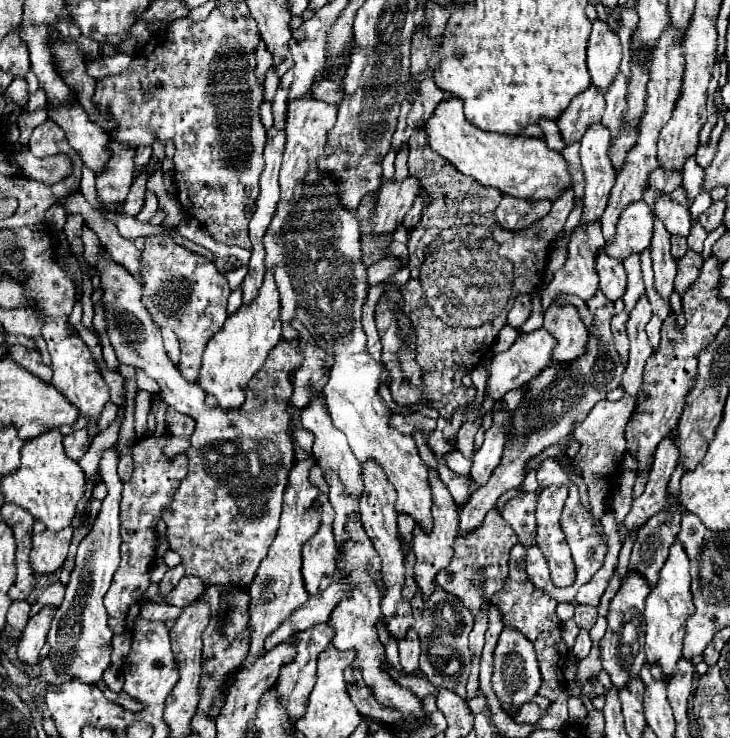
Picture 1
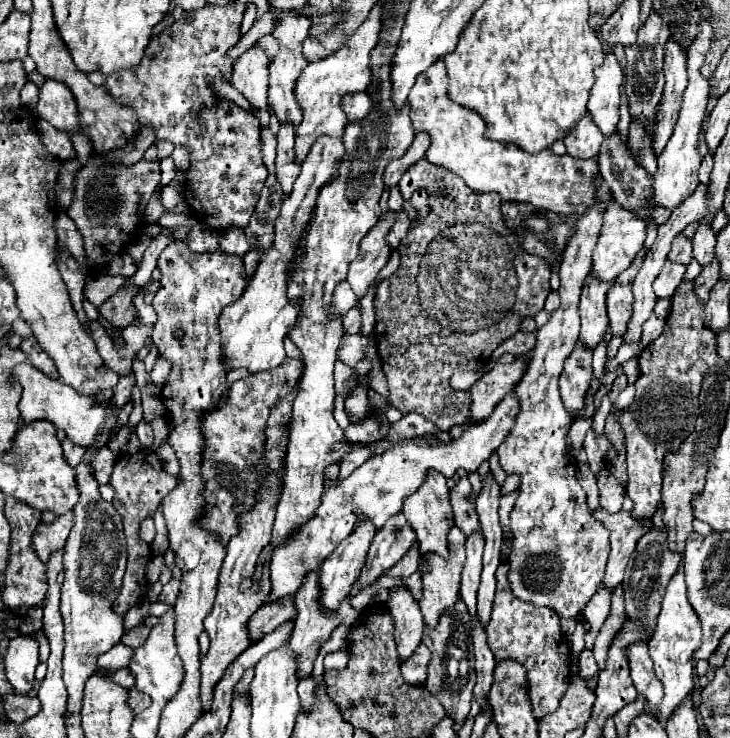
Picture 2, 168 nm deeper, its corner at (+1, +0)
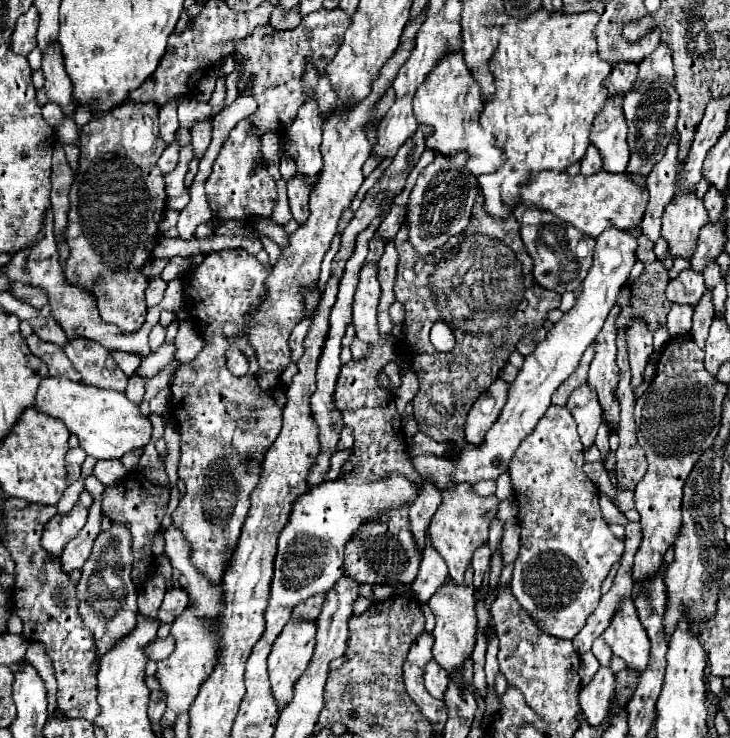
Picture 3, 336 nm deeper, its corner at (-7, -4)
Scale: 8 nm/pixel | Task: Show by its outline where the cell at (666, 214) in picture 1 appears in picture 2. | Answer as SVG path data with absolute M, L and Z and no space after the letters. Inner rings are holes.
M678 234L678 238L674 238L674 242L672 242L672 250L670 250L668 258L674 262L688 264L692 258L692 240L686 238L684 234Z

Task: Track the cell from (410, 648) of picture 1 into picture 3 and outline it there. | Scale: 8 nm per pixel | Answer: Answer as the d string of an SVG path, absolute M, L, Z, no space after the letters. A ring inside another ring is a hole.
M430 660L428 666L426 666L426 674L424 674L426 690L428 690L434 698L444 700L444 694L446 694L446 690L448 690L448 680L450 680L450 678L448 678L446 670L442 670L442 668L438 666L438 662Z

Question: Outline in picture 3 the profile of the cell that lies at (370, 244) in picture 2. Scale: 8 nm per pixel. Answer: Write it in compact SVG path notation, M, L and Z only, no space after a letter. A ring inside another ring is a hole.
M364 264L360 270L360 282L356 286L354 304L352 304L352 322L356 328L356 338L364 342L378 340L378 324L376 324L376 308L380 298L378 284L378 268L376 264Z

